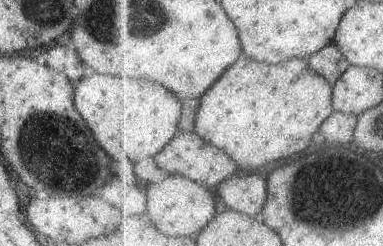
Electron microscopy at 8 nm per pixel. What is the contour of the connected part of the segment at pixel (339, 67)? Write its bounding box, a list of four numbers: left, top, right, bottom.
[308,43,352,85]

